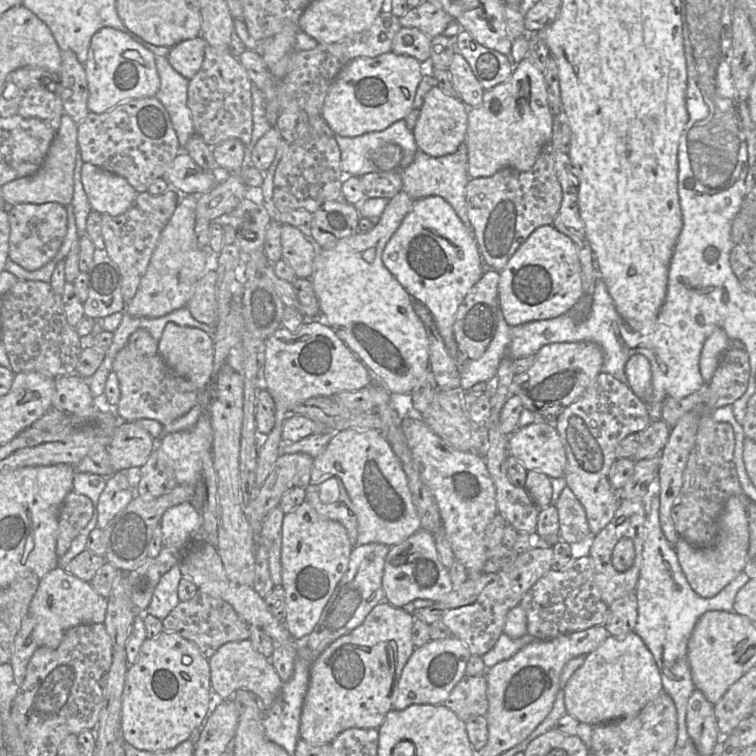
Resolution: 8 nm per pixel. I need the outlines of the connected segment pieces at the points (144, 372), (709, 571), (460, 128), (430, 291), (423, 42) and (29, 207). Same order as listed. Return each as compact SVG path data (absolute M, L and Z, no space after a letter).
M126 344L113 362L113 371L118 376L121 390L120 401L114 408L121 421L153 419L162 425L169 425L200 403L201 390L173 371L159 354L129 362L126 359L128 349Z
M732 496L727 500L719 518L717 540L713 546L698 548L682 537L674 546L689 585L702 598L716 596L744 570L749 549L749 523L746 513L749 501L750 499L746 496Z
M438 86L432 87L425 95L419 118L412 131L418 148L433 157L455 153L466 139L468 111L469 108L458 97L446 94Z
M441 196L414 200L400 227L385 246L382 262L413 300L423 303L432 313L447 351L459 368L470 359L464 357L454 334L459 306L485 272L476 240L454 208Z
M402 27L392 40L391 52L412 56L423 64L430 64L431 38L414 27Z
M57 202L22 203L8 206L7 212L10 223L9 259L28 271L40 269L54 258L66 235L67 212L65 206Z

